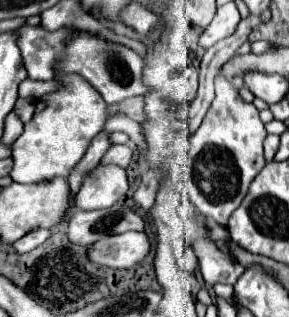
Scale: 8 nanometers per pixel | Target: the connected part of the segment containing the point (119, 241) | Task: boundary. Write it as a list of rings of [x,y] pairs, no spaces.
[[[124,232],[104,236],[88,248],[88,258],[94,264],[108,268],[132,268],[144,260],[150,244],[144,232]]]

